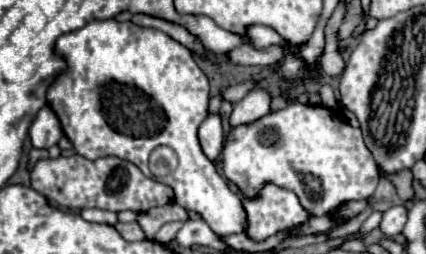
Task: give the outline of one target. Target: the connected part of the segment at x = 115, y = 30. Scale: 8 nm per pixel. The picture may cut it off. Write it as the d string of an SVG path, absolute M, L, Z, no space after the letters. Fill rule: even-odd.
M110 18L92 20L80 30L62 34L54 46L54 52L66 60L66 70L60 72L58 78L50 84L46 102L56 112L64 134L80 156L88 160L100 156L118 156L136 164L150 178L150 152L158 146L170 146L178 154L178 168L174 170L174 174L168 174L164 178L164 184L174 188L176 204L198 212L218 236L244 232L246 218L240 196L226 186L224 178L216 172L216 166L204 156L198 144L198 128L208 116L210 84L188 48L160 30L144 28L134 22L116 22L114 18Z

